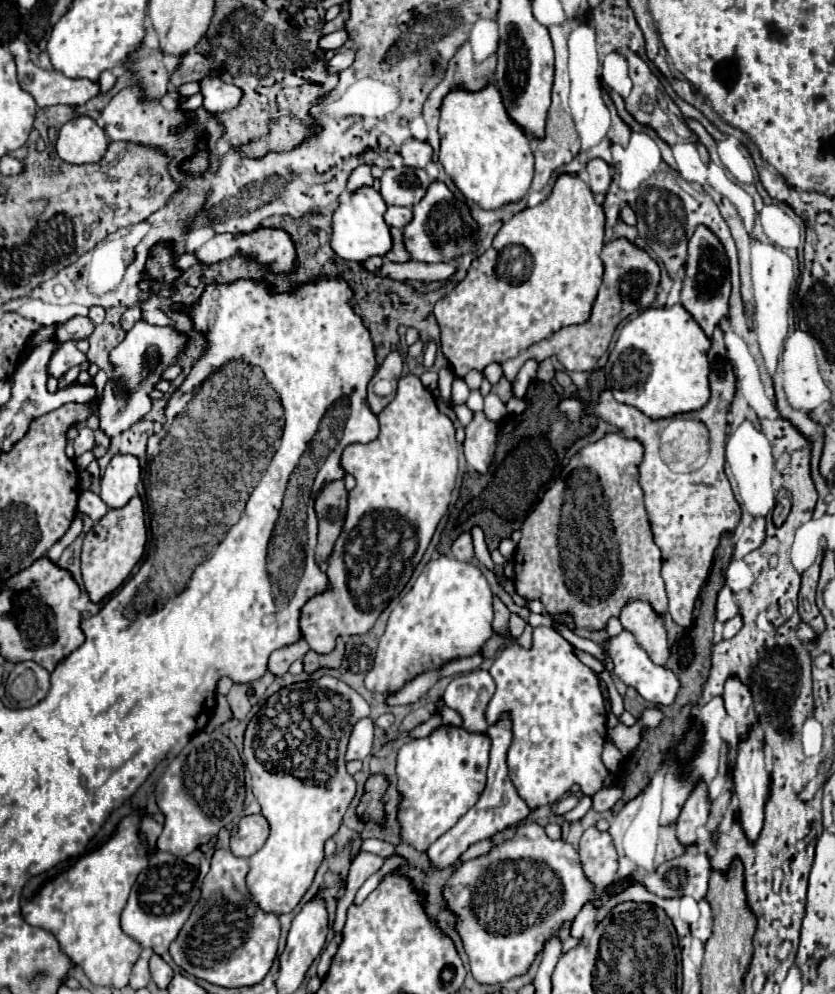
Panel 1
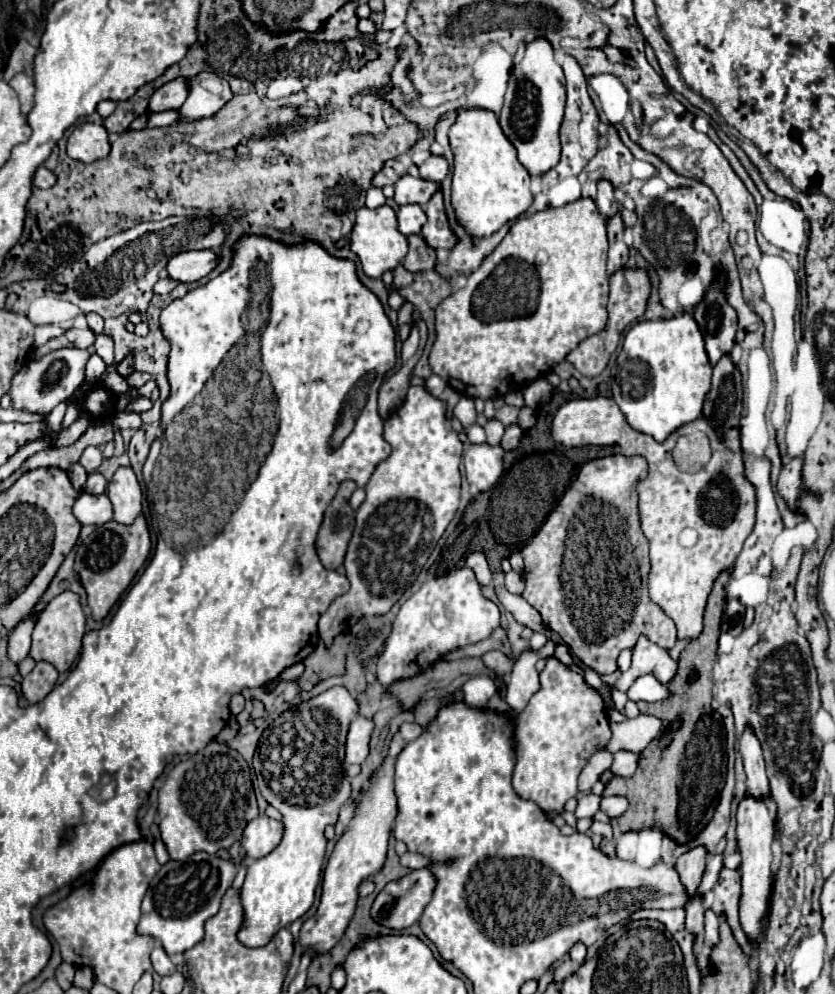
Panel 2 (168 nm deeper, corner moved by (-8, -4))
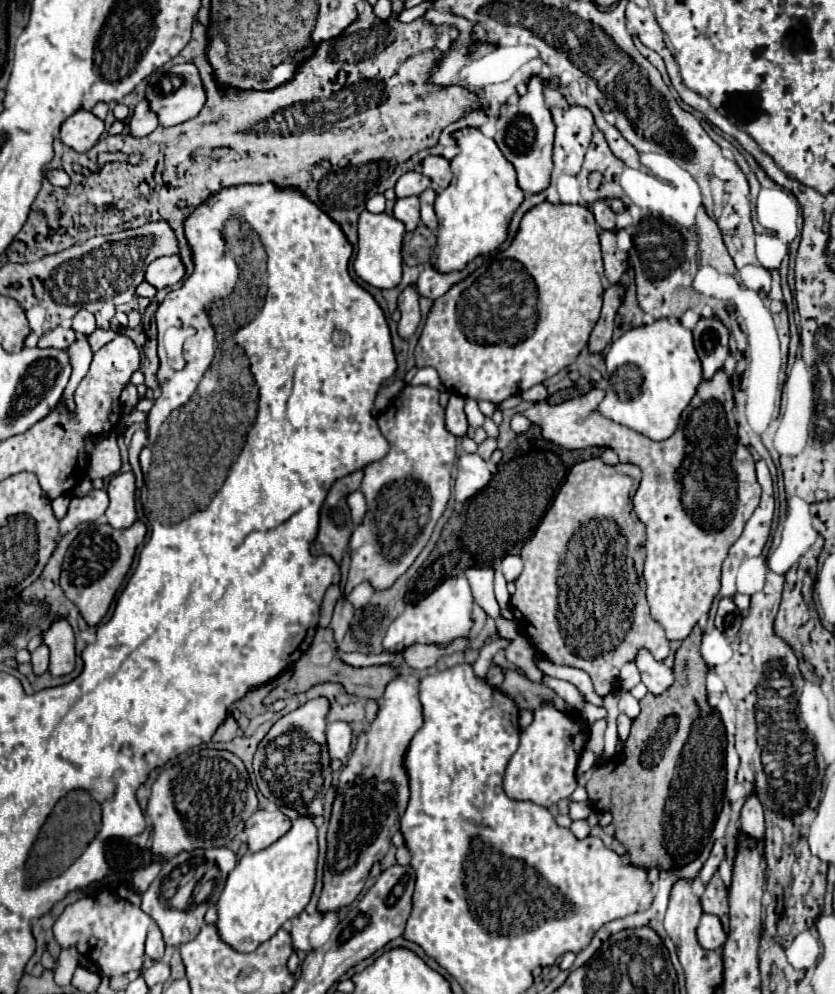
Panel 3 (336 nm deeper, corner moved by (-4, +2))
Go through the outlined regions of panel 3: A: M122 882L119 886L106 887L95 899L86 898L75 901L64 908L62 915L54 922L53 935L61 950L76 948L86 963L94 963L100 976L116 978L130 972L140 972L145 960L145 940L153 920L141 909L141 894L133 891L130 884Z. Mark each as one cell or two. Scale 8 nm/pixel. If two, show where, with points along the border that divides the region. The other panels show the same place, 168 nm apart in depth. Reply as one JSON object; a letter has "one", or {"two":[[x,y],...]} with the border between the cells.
{"A":"one"}

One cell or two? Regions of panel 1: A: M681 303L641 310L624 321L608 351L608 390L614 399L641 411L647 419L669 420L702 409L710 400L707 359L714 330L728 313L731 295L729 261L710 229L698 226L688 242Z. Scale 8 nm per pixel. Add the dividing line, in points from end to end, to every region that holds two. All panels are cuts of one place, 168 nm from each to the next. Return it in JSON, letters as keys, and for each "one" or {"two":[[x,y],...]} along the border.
{"A":{"two":[[680,303],[701,330],[710,338]]}}

